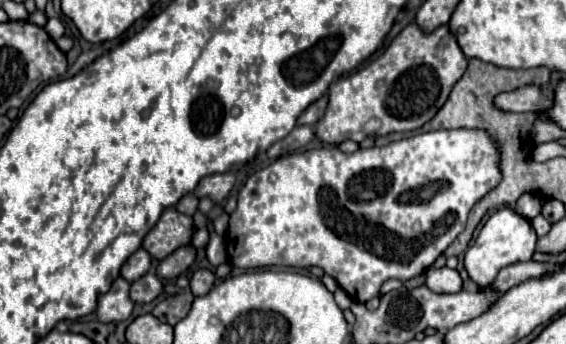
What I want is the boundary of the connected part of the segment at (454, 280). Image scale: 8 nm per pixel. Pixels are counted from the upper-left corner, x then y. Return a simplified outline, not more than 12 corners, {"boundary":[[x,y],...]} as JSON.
{"boundary":[[430,268],[426,286],[432,292],[460,292],[456,270]]}

